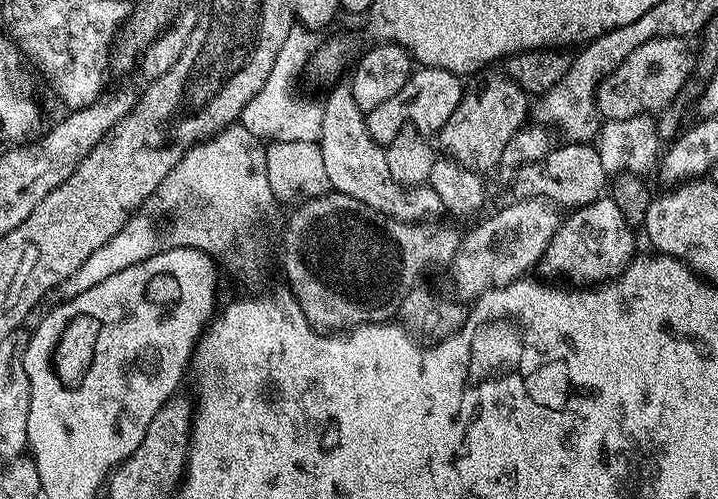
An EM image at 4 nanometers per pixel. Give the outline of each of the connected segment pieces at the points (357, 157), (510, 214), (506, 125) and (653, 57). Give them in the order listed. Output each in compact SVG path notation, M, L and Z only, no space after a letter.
M340 82L333 88L336 89L322 100L322 130L318 141L329 189L346 194L370 210L386 214L403 224L417 223L416 212L443 213L442 198L438 198L432 188L394 182L390 166L386 166L386 151L381 144L374 142L374 138L370 138L366 113L360 109L358 102L354 102L351 83Z
M516 198L513 204L497 210L493 216L488 216L477 228L463 233L460 248L454 254L450 265L452 272L452 284L456 287L455 295L461 301L472 302L483 292L489 292L491 288L501 288L510 282L527 277L532 267L539 265L544 259L544 251L548 244L556 236L556 230L560 227L561 217L556 217L557 209L549 206L545 201L535 198Z
M496 70L479 73L480 92L465 91L462 102L458 102L458 110L450 114L450 122L446 122L438 133L439 151L447 159L456 160L481 174L488 174L492 167L495 169L499 165L506 142L525 127L530 116L528 93L523 92L503 71L492 71Z
M659 36L634 50L622 66L618 66L608 76L600 81L596 88L596 110L604 120L621 120L622 118L634 118L659 114L669 102L682 90L682 86L693 79L696 71L697 45L692 36Z

